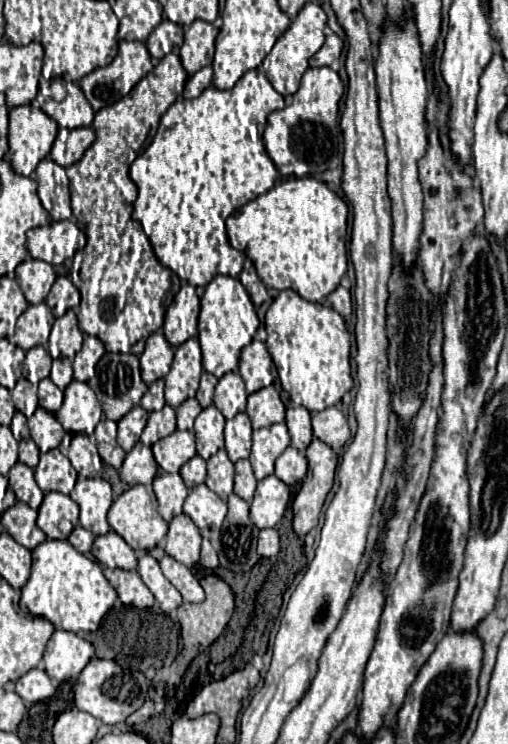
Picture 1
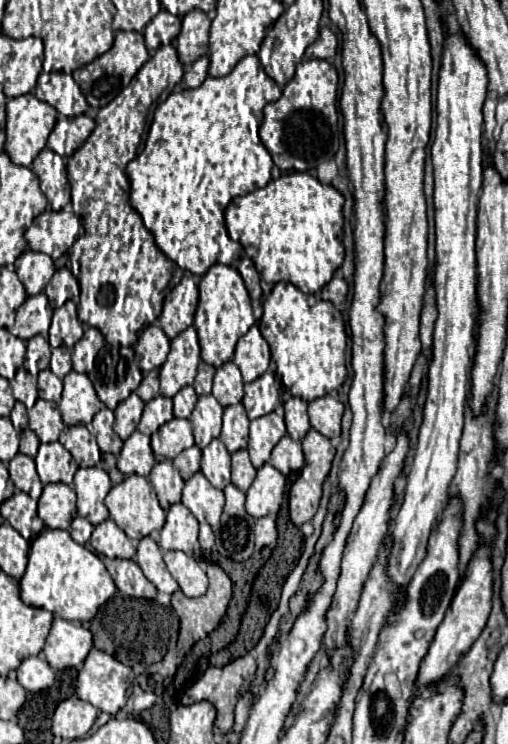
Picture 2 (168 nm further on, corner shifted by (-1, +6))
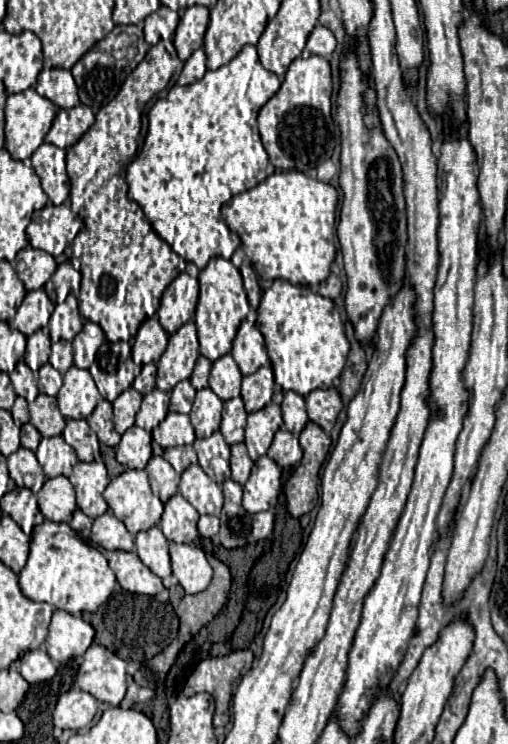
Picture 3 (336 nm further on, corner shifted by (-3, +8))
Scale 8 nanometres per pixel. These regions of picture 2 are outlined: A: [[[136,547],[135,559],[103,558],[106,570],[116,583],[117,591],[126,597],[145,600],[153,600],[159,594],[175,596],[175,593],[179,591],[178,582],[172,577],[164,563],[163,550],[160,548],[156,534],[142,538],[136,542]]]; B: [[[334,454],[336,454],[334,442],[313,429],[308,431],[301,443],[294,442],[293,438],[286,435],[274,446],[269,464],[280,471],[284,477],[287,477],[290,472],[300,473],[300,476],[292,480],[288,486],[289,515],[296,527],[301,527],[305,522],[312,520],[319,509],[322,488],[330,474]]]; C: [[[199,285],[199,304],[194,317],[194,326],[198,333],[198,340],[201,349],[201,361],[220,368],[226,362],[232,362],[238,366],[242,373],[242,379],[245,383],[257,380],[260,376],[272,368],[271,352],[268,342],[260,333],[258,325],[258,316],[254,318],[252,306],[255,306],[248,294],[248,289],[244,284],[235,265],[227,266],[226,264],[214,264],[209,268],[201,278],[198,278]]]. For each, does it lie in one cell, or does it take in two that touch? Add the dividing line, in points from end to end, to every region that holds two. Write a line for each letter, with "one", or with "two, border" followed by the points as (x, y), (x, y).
A: two, border (135, 559), (143, 575), (160, 593)
B: two, border (301, 443), (304, 463), (299, 471)
C: two, border (257, 324), (253, 324), (237, 340), (230, 359), (231, 361)

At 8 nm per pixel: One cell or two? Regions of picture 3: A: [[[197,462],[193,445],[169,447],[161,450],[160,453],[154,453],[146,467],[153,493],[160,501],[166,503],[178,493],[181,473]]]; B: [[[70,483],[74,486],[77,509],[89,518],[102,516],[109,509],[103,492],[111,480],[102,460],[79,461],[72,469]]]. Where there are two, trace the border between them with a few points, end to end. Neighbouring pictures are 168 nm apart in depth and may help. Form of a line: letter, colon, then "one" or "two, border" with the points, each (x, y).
A: two, border (160, 453), (170, 464), (180, 473)
B: one

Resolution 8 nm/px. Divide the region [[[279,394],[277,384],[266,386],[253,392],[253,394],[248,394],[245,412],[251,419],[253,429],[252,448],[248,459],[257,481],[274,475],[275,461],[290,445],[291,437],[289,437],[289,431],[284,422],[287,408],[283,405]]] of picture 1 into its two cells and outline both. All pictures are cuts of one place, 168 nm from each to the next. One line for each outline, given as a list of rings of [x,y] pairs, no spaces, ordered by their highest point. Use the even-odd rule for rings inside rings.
[[[277,384],[248,394],[245,412],[251,419],[252,429],[257,430],[285,421],[287,408],[283,405],[279,394]]]
[[[284,421],[253,429],[252,448],[248,459],[257,481],[274,475],[275,461],[287,449],[290,441],[291,437]]]

